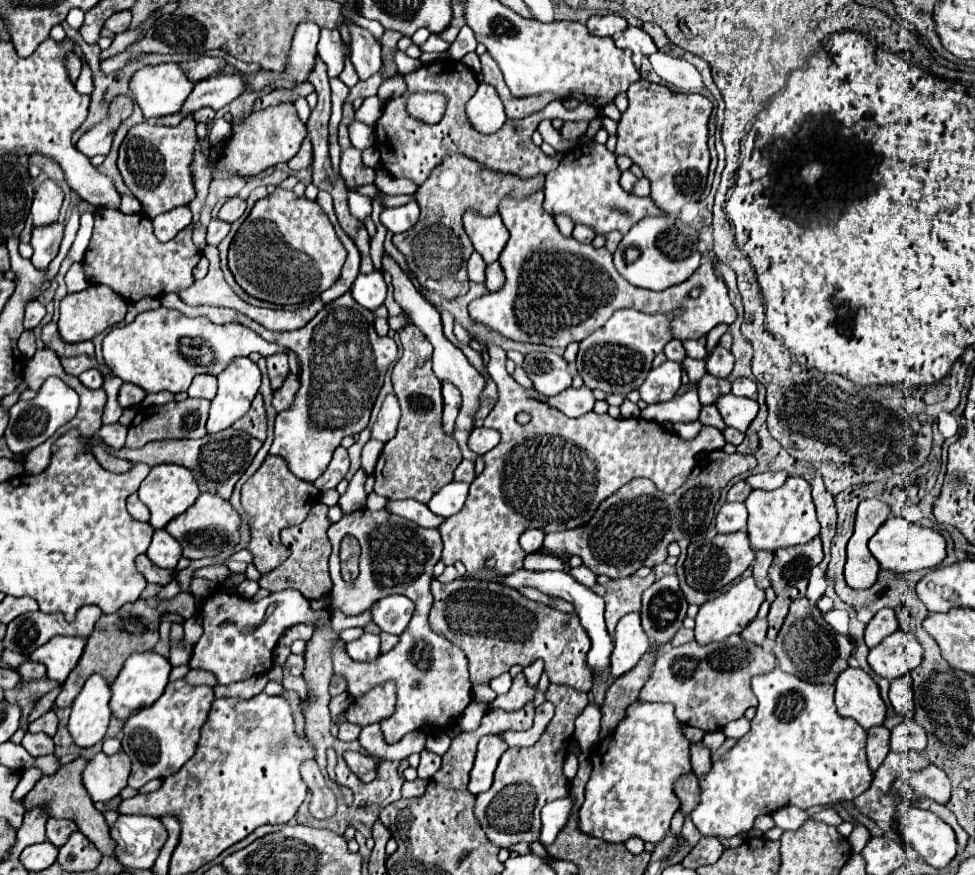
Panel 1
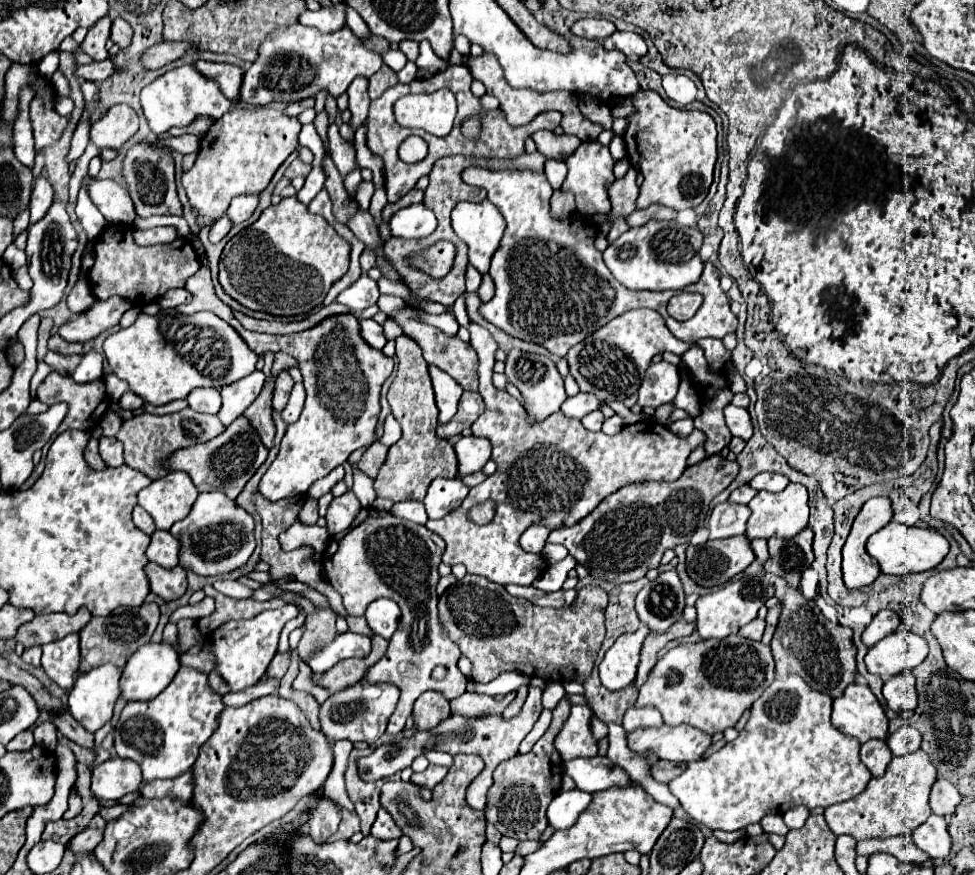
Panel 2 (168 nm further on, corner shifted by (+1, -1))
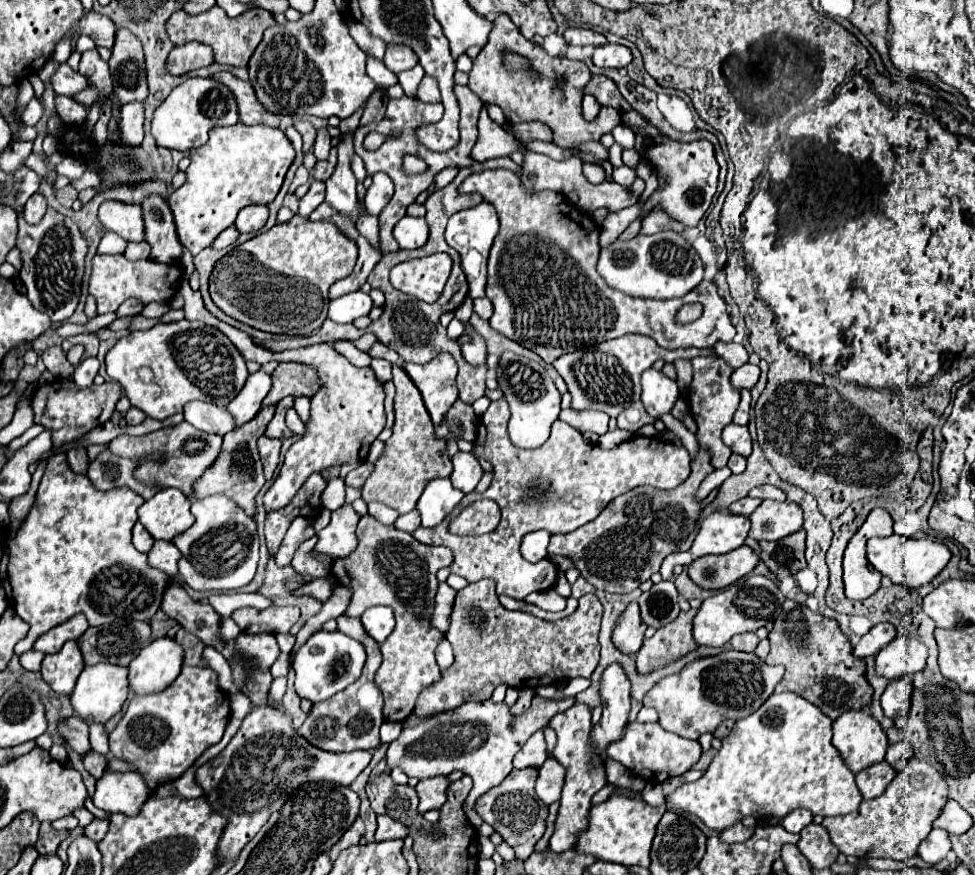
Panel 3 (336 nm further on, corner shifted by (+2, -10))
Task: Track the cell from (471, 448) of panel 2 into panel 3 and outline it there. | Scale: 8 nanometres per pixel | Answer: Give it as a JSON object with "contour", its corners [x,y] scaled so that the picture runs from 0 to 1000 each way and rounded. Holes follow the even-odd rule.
{"contour":[[[470,517],[468,521],[464,521],[464,530],[466,530],[466,539],[462,542],[462,549],[464,549],[466,558],[470,558],[474,562],[484,562],[496,542],[496,537],[492,535],[486,519]]]}

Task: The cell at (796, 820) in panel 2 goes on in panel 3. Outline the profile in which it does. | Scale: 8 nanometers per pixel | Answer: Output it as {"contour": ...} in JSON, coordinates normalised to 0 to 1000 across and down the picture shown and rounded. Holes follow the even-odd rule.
{"contour":[[[818,923],[818,926],[812,926],[806,935],[804,935],[804,939],[802,939],[802,944],[808,949],[808,951],[823,951],[823,946],[827,946],[829,942],[833,939],[833,928],[831,926],[827,926],[827,923]]]}

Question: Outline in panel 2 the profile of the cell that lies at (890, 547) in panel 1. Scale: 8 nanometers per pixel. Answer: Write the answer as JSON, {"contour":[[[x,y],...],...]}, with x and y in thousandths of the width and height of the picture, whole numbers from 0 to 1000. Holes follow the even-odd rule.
{"contour":[[[914,595],[906,605],[902,605],[899,609],[895,609],[891,614],[889,632],[902,641],[906,655],[934,657],[934,655],[945,655],[945,653],[961,648],[967,641],[967,637],[973,632],[973,621],[967,611],[963,611],[959,607],[930,602],[920,595]]]}

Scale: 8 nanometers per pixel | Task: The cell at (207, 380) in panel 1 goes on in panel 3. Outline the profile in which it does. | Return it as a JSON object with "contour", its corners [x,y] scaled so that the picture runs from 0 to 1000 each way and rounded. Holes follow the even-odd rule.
{"contour":[[[193,459],[189,464],[189,480],[195,482],[199,489],[213,494],[213,496],[234,496],[242,489],[240,475],[226,464],[217,464],[215,459]]]}

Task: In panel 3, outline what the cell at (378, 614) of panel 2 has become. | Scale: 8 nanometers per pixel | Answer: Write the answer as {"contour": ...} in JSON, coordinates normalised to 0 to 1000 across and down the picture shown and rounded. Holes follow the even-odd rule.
{"contour":[[[384,693],[384,695],[377,695],[373,702],[371,702],[371,713],[373,713],[373,720],[388,734],[392,736],[400,722],[404,720],[404,702],[402,702],[402,695],[396,695],[396,693]]]}

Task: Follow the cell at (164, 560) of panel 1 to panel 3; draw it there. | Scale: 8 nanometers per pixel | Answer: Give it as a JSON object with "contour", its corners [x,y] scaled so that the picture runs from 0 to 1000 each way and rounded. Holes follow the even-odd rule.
{"contour":[[[160,617],[156,629],[152,631],[152,645],[174,656],[174,658],[181,658],[183,656],[183,647],[181,642],[185,640],[185,629],[176,622],[176,619],[164,619]]]}

